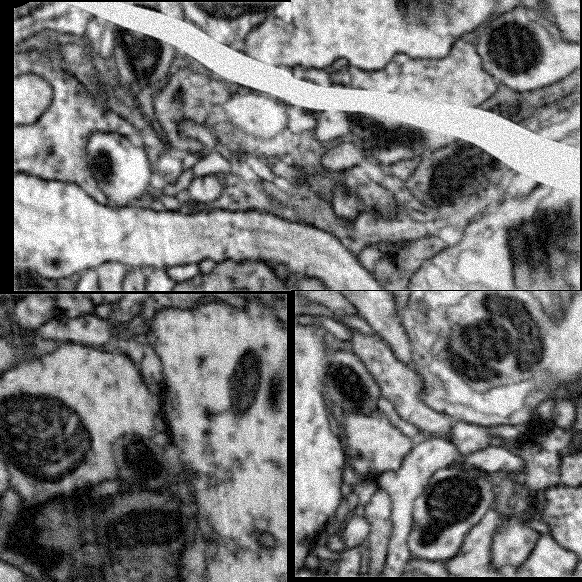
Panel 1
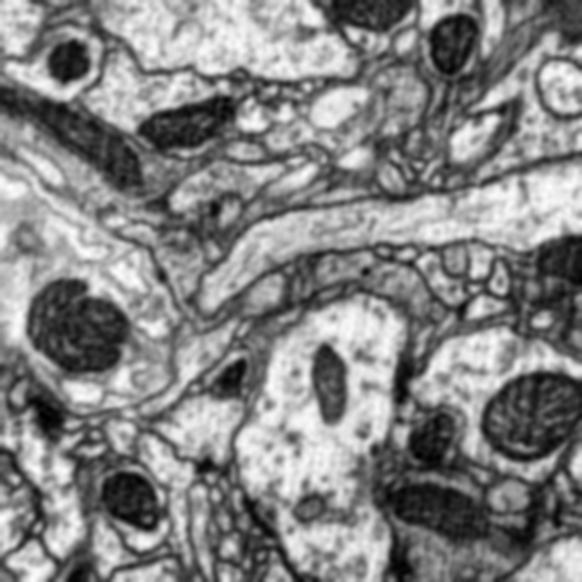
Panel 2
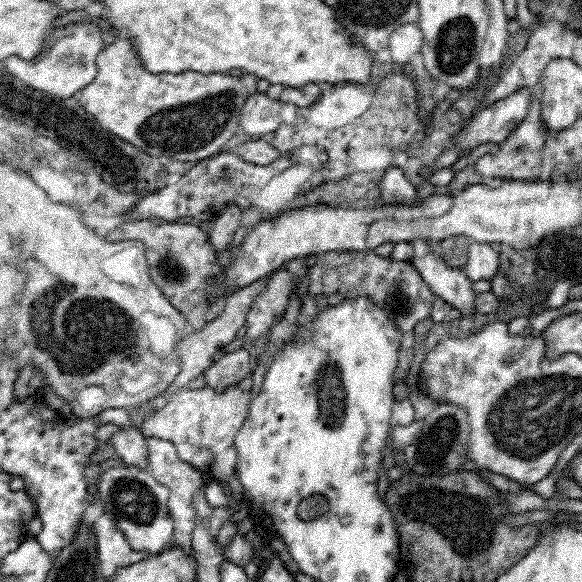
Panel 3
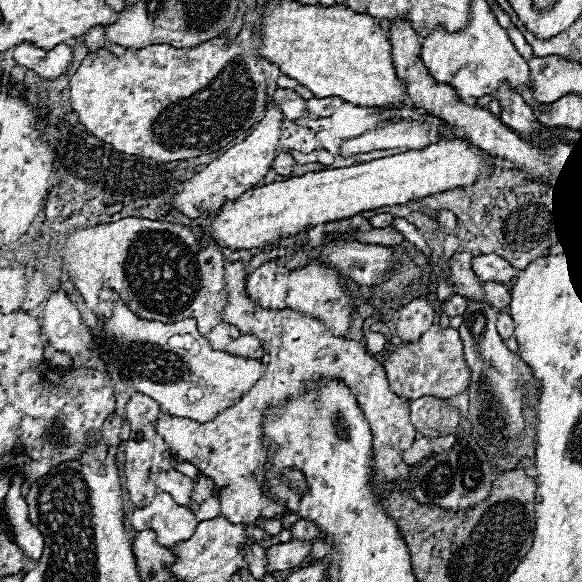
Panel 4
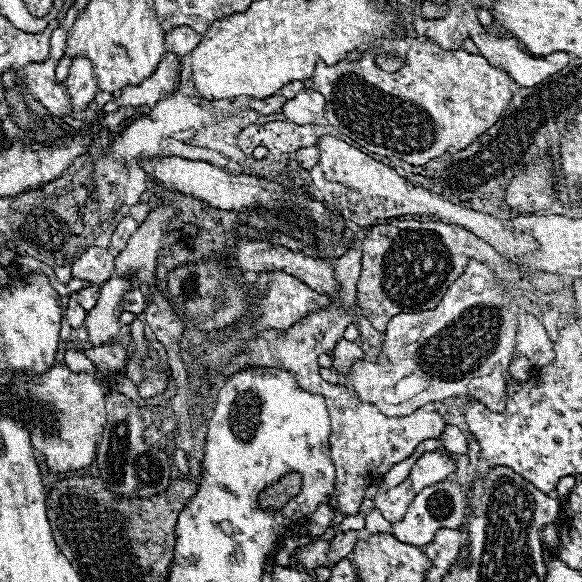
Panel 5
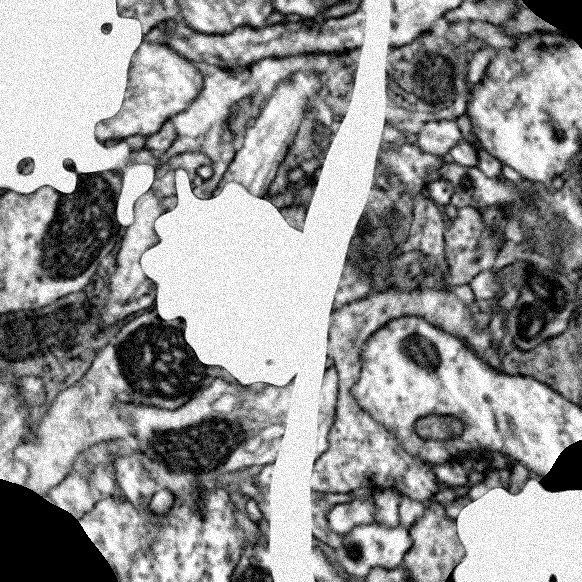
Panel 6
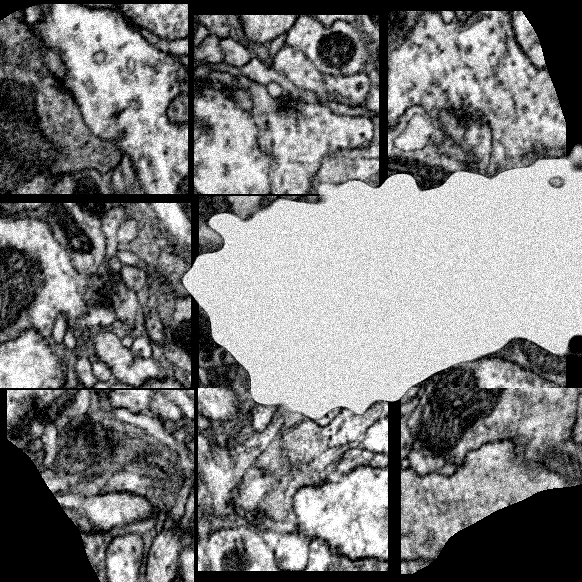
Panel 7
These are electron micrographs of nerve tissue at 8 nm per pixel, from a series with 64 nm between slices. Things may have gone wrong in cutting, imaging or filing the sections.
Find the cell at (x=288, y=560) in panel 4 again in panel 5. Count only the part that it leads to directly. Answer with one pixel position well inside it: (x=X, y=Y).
(x=316, y=555)

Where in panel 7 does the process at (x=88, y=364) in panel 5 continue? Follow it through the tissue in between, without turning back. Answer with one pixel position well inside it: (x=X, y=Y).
(x=59, y=327)

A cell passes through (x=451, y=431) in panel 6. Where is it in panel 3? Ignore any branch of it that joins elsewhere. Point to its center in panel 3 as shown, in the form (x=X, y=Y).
(x=311, y=508)

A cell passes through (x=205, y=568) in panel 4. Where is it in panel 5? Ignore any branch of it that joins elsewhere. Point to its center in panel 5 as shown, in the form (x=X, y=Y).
(x=394, y=571)

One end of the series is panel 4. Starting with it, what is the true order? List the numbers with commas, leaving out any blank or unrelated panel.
4, 6, 5, 7, 3, 2, 1

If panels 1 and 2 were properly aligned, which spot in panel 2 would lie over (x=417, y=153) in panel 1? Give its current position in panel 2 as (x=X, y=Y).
(x=158, y=143)

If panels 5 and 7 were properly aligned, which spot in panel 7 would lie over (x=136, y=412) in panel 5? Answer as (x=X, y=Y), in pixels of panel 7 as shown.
(x=98, y=250)

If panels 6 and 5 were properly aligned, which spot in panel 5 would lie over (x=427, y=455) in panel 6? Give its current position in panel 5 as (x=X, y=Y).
(x=316, y=493)

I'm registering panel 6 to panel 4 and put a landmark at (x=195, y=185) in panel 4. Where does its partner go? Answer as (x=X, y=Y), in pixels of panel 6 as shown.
(x=126, y=280)

